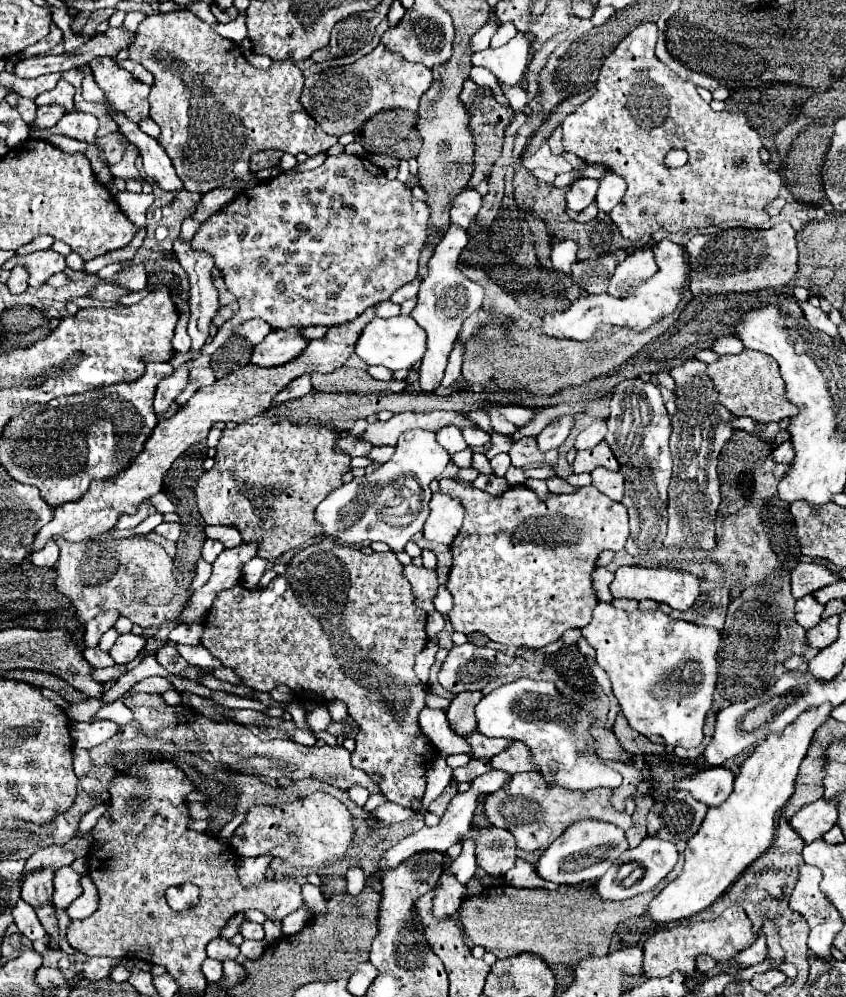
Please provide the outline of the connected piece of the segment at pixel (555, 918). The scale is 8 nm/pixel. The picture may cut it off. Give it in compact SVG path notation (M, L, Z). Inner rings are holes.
M497 885L497 887L487 887L483 889L481 895L465 899L465 903L459 909L461 915L461 925L465 935L475 943L485 947L487 951L495 953L497 959L507 959L513 955L521 953L535 953L539 955L547 965L575 965L579 963L581 957L585 955L605 955L609 951L611 935L617 929L617 925L623 919L629 919L633 915L643 915L653 901L655 895L659 895L663 889L655 887L655 891L637 895L635 899L627 901L605 901L599 899L599 893L595 891L593 885L587 887L577 887L577 885L561 885L555 891L547 889L517 889L511 885Z

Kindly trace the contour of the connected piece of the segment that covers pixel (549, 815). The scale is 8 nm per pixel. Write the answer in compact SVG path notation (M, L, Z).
M517 773L513 775L499 791L487 795L485 813L487 819L501 829L513 833L517 847L523 851L541 851L547 849L563 831L579 819L599 819L609 821L625 831L631 827L631 817L625 811L617 811L611 805L609 789L591 789L591 791L567 791L561 787L547 787L539 773Z

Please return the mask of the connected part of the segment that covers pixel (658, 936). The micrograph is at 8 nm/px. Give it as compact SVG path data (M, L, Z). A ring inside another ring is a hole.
M739 905L725 909L723 915L719 915L713 921L693 923L693 925L681 923L681 925L663 927L663 929L655 931L653 935L649 935L649 939L643 943L645 975L647 977L669 977L673 971L681 971L685 975L685 979L691 979L697 971L699 955L709 955L717 963L723 963L723 961L735 957L739 951L749 947L749 935L755 935L753 923L749 921L743 907L739 907Z

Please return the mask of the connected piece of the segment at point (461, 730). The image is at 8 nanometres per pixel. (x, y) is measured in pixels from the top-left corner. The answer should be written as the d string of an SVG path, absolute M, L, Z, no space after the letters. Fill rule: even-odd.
M467 691L455 697L447 709L447 721L457 735L475 731L475 707L485 695L481 691Z

